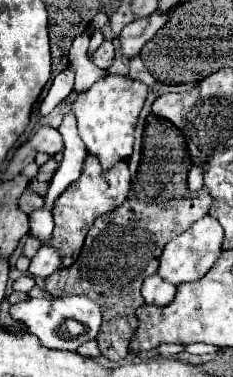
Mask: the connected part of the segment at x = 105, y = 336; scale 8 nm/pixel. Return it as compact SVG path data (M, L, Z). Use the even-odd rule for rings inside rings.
M202 190L200 196L188 200L168 200L162 204L144 204L128 198L116 210L96 218L90 228L84 248L70 268L64 268L46 278L46 292L52 296L84 294L100 304L102 326L96 336L100 354L108 360L124 360L128 356L130 338L138 326L136 308L144 304L140 286L146 276L158 270L160 254L168 240L188 230L196 220L208 214L212 196Z

